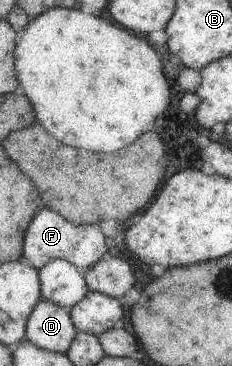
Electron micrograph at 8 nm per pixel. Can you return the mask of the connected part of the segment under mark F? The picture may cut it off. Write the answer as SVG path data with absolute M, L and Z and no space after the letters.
M46 206L35 214L35 219L28 227L24 254L20 262L42 270L50 261L64 259L87 272L111 252L106 244L106 234L99 223L77 225L50 206Z

